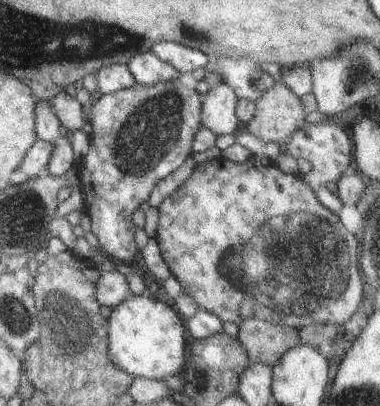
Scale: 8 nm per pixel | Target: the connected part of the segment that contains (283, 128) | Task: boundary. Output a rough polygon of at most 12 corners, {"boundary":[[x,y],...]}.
{"boundary":[[274,82],[246,131],[284,145],[305,122],[300,98]]}

